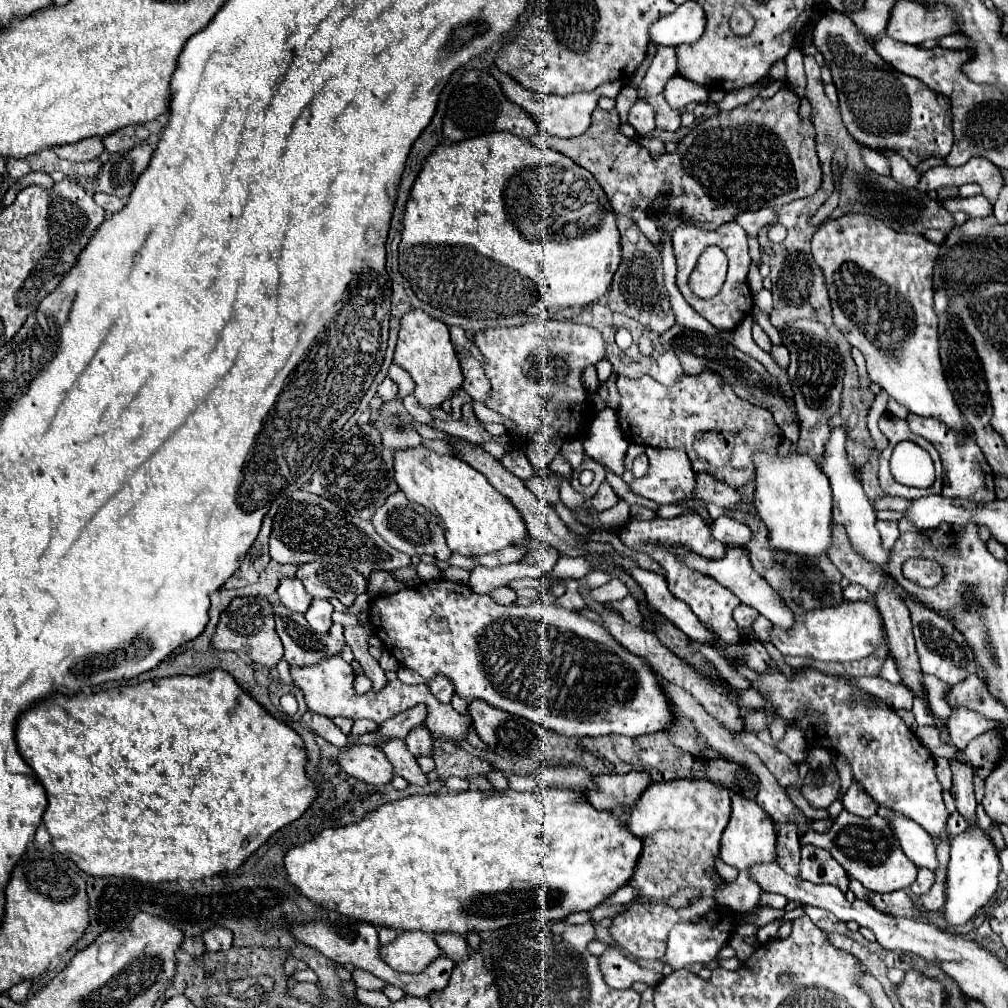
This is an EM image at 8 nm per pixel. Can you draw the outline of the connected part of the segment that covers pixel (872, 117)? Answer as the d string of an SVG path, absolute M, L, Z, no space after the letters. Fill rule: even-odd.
M837 11L823 15L813 27L813 45L827 61L837 93L839 111L851 137L871 149L895 149L913 167L927 157L947 157L953 145L949 99L927 91L913 77L885 65L873 51L871 41L857 33L849 17Z

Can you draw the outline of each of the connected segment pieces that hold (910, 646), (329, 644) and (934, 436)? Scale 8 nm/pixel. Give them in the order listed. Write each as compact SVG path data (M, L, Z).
M887 575L887 585L883 583L883 587L879 587L879 595L875 595L875 605L885 621L891 655L897 661L903 683L913 693L925 695L923 685L921 685L921 667L919 667L919 657L915 651L909 609L905 607L901 597L895 595L895 583L891 575Z
M273 605L273 613L277 633L285 647L283 659L289 663L289 667L315 665L327 659L327 655L339 655L343 651L345 639L341 625L335 623L321 641L321 635L311 631L307 619L301 613L289 611L283 605Z
M909 415L907 421L915 435L929 439L939 451L943 471L945 471L945 485L943 485L945 497L969 499L971 503L987 503L995 499L995 485L993 485L995 473L991 471L985 455L981 453L981 449L977 447L975 439L969 433L963 433L963 439L957 439L959 435L955 435L955 431L951 431L949 427L943 427L943 423L939 423L937 419L923 419L919 415Z

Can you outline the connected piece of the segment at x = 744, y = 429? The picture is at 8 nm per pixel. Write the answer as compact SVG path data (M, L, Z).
M713 371L685 375L671 387L657 383L649 375L639 379L619 377L617 389L623 397L617 417L629 443L683 449L691 459L693 471L707 469L731 487L743 487L747 481L753 481L755 465L751 463L751 455L755 451L775 455L783 439L771 411L739 399L733 387L723 383Z

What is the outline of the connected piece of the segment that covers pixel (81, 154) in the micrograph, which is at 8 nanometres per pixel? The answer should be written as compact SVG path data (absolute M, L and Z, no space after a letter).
M89 137L71 145L57 145L53 151L57 157L67 159L67 161L91 161L99 157L105 149L99 137Z

